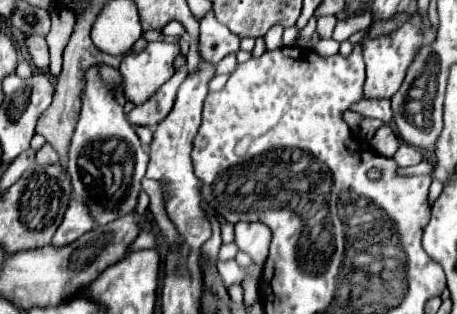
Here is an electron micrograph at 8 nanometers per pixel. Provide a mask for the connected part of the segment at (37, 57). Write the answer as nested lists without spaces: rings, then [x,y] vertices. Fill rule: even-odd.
[[[26,35],[26,45],[28,45],[28,57],[32,61],[32,65],[40,71],[46,71],[50,65],[48,59],[48,45],[44,37],[36,37],[36,35]]]

